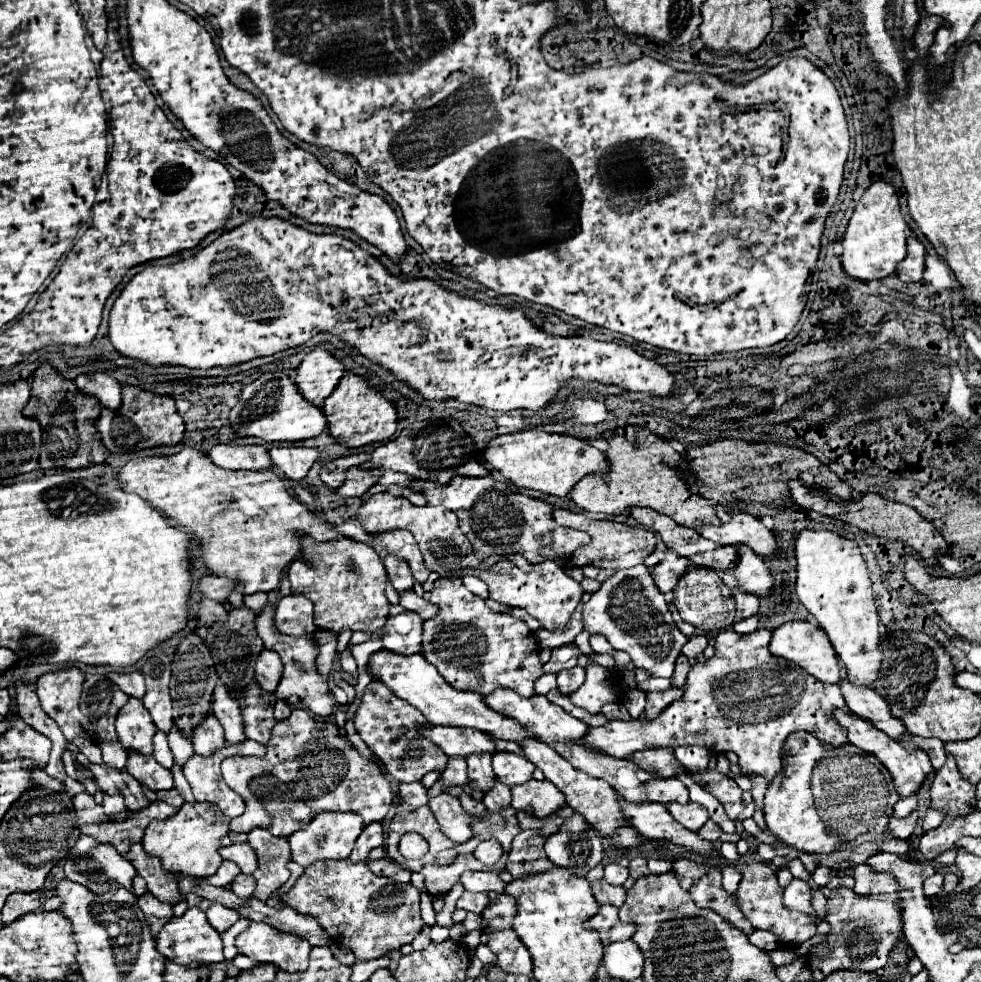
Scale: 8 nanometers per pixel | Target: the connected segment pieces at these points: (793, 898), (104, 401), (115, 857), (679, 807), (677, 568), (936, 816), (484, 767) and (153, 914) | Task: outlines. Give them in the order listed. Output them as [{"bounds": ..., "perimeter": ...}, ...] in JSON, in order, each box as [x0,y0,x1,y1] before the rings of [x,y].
[{"bounds":[784,880,814,914],"perimeter":[[[792,880],[790,886],[784,890],[784,904],[792,906],[792,910],[798,910],[804,914],[814,914],[810,904],[810,886],[802,880]]]},{"bounds":[76,372,122,410],"perimeter":[[[102,372],[82,374],[76,378],[76,386],[82,394],[98,398],[102,408],[108,408],[108,410],[120,408],[120,402],[122,402],[120,384],[114,378],[110,378],[108,374],[102,374]]]},{"bounds":[64,836,136,894],"perimeter":[[[80,836],[80,840],[74,844],[64,864],[64,872],[68,880],[82,884],[88,890],[94,890],[96,894],[104,894],[108,890],[118,890],[118,888],[132,890],[132,880],[136,876],[136,868],[124,856],[120,856],[112,844],[98,844],[90,836]]]},{"bounds":[666,802,708,832],"perimeter":[[[688,802],[688,804],[668,804],[666,806],[668,812],[674,816],[674,820],[678,820],[684,828],[698,832],[706,822],[708,822],[708,810],[704,810],[704,806]]]},{"bounds":[652,552,694,594],"perimeter":[[[670,552],[664,562],[660,562],[658,566],[652,568],[652,578],[654,578],[654,584],[658,586],[658,590],[662,594],[666,594],[666,592],[674,590],[678,580],[692,568],[694,566],[692,566],[692,562],[688,562],[688,558],[682,558],[678,554]]]},{"bounds":[922,810,944,834],"perimeter":[[[928,810],[926,812],[926,818],[924,818],[924,824],[922,824],[922,834],[930,832],[930,830],[936,830],[944,820],[944,814],[942,812],[936,812],[936,810]]]},{"bounds":[466,754,494,792],"perimeter":[[[472,754],[466,758],[468,762],[468,784],[480,792],[492,790],[494,772],[492,772],[492,756],[490,754]]]},{"bounds":[138,892,172,924],"perimeter":[[[150,892],[138,898],[138,906],[140,906],[140,910],[144,912],[146,918],[158,918],[162,924],[172,918],[172,906],[160,902],[160,900],[158,900],[156,896],[152,896]]]}]

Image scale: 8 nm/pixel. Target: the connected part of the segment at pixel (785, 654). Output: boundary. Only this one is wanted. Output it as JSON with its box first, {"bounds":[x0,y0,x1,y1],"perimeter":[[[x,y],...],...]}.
{"bounds":[770,622,840,684],"perimeter":[[[786,622],[786,624],[782,624],[780,628],[776,628],[772,632],[770,652],[774,656],[796,662],[800,668],[804,668],[808,674],[812,674],[820,682],[826,682],[826,684],[840,682],[840,664],[838,664],[836,652],[828,640],[826,632],[818,624],[812,624],[812,622]]]}

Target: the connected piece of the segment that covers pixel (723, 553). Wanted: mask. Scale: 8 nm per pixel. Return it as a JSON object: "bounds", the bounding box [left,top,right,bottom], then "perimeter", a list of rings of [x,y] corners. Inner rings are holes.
{"bounds":[710,546,738,570],"perimeter":[[[718,546],[710,550],[710,568],[712,570],[732,570],[738,560],[738,550],[734,546]]]}

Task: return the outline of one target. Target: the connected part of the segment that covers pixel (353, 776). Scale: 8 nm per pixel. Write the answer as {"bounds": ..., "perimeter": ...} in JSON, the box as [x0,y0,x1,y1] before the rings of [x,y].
{"bounds":[222,710,392,838],"perimeter":[[[292,710],[290,718],[278,722],[272,730],[272,738],[268,742],[268,754],[264,758],[256,756],[232,756],[222,762],[222,776],[226,784],[238,792],[246,802],[246,812],[234,820],[230,820],[230,830],[234,832],[250,832],[254,828],[264,828],[274,836],[288,838],[296,830],[304,828],[316,814],[332,810],[332,812],[356,812],[362,816],[364,826],[372,822],[382,822],[388,816],[392,804],[390,784],[380,768],[380,764],[370,762],[358,754],[358,750],[350,744],[348,738],[334,736],[328,738],[328,732],[322,732],[322,740],[306,742],[306,710]]]}

